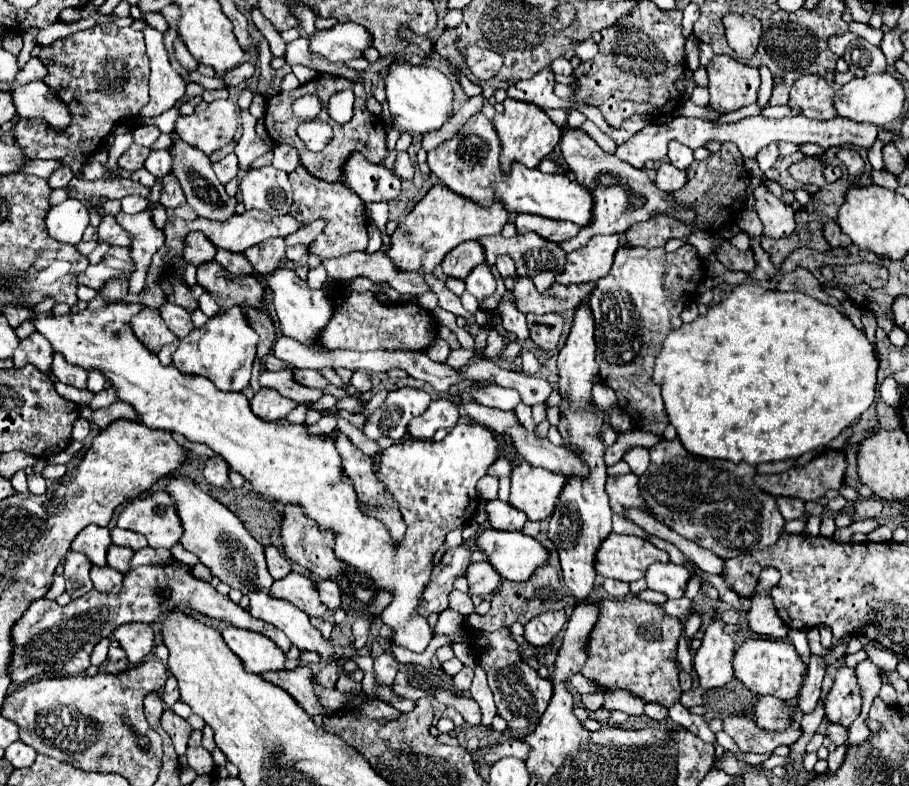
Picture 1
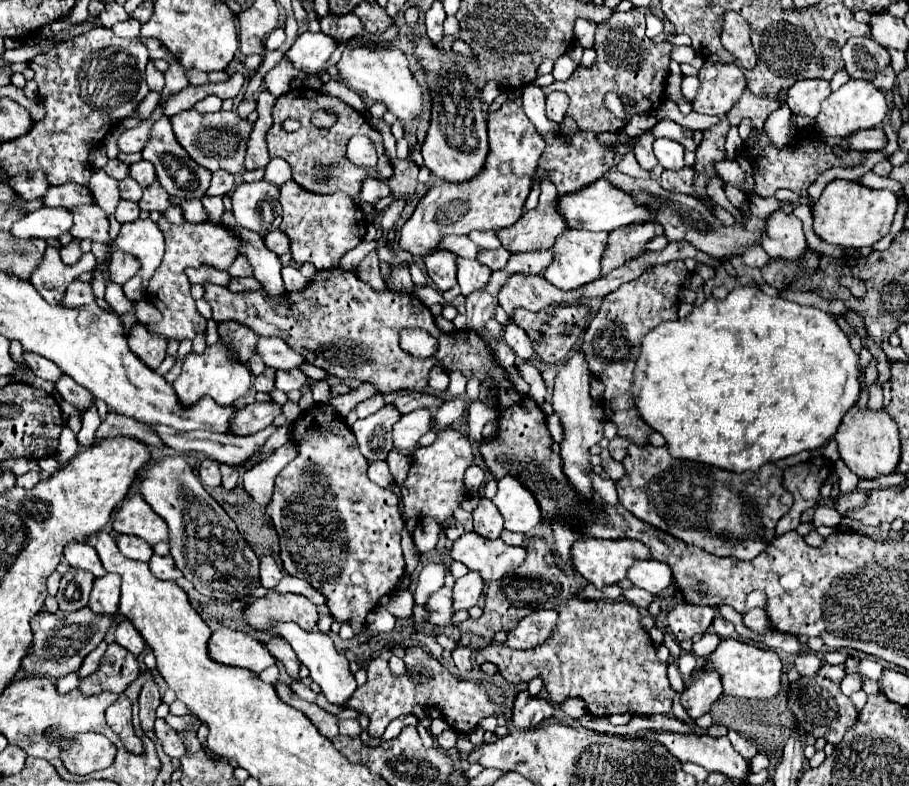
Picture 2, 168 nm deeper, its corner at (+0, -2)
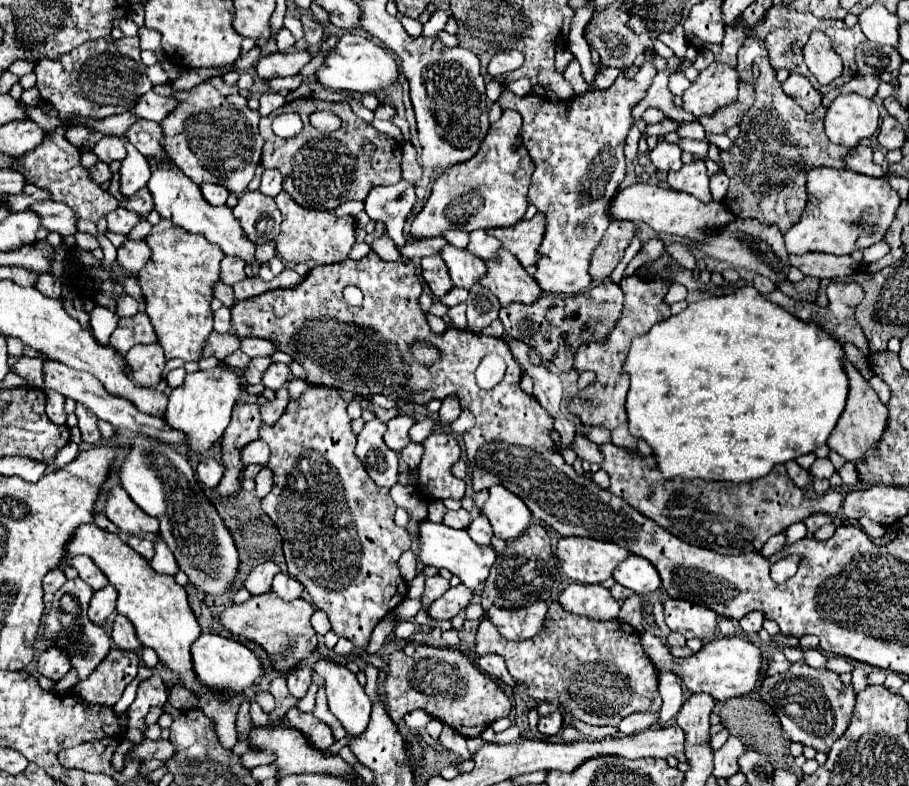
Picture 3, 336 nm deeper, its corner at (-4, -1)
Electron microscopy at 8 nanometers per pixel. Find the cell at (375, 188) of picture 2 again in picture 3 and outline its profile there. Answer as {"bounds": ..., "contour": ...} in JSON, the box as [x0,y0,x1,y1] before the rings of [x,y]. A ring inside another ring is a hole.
{"bounds":[366,179,414,245],"contour":[[[400,179],[396,185],[390,187],[374,187],[366,197],[366,215],[376,221],[384,223],[386,233],[396,245],[404,245],[404,223],[414,205],[414,185]]]}

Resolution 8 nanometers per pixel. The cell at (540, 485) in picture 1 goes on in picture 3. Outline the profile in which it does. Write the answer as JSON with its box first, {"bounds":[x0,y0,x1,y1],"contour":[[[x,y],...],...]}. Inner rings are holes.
{"bounds":[480,485,532,541],"contour":[[[502,485],[490,487],[488,493],[490,497],[480,507],[480,515],[484,515],[490,521],[494,529],[494,537],[504,541],[516,539],[532,523],[532,515],[528,507],[520,497],[516,497]]]}

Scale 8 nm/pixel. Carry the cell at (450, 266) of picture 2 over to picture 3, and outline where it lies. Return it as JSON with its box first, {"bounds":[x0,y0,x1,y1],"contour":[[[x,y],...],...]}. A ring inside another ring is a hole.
{"bounds":[420,255,454,299],"contour":[[[438,255],[422,257],[420,267],[422,267],[422,277],[428,283],[432,295],[436,299],[444,297],[454,287],[450,277],[448,277],[448,269],[446,269],[446,263],[442,261],[442,257],[438,257]]]}

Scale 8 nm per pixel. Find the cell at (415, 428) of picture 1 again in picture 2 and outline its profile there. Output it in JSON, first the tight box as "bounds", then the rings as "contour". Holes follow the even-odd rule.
{"bounds":[392,410,432,452],"contour":[[[414,410],[410,414],[404,414],[392,430],[394,446],[400,452],[412,452],[418,446],[418,440],[432,430],[432,414],[430,410]]]}

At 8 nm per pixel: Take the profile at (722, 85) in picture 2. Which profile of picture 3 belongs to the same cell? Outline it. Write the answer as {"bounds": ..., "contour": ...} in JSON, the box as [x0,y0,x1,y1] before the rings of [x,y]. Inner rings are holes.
{"bounds":[682,63,738,117],"contour":[[[712,63],[682,95],[682,109],[702,117],[712,115],[718,107],[728,105],[738,95],[738,73],[726,63]]]}

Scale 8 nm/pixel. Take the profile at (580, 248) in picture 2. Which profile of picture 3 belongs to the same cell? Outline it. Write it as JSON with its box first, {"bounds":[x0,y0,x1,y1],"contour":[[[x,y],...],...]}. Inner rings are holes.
{"bounds":[496,49,658,295],"contour":[[[646,49],[646,59],[636,71],[636,75],[630,79],[626,75],[618,75],[616,83],[606,91],[592,91],[584,93],[582,97],[550,101],[548,97],[540,97],[534,93],[518,97],[508,87],[504,87],[496,101],[502,107],[502,111],[514,109],[522,115],[522,143],[536,165],[532,185],[528,191],[528,201],[546,217],[546,233],[538,249],[540,259],[536,261],[534,279],[538,281],[538,287],[546,293],[578,295],[592,283],[588,275],[590,257],[610,225],[610,213],[606,213],[606,205],[610,205],[610,197],[618,193],[618,185],[622,183],[626,173],[624,141],[632,127],[632,107],[646,97],[646,91],[658,73],[658,69],[652,63],[654,53],[654,49]]]}

